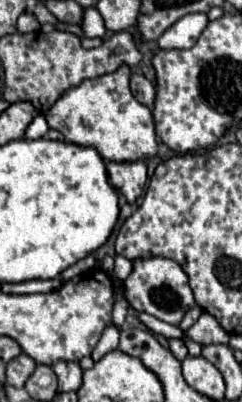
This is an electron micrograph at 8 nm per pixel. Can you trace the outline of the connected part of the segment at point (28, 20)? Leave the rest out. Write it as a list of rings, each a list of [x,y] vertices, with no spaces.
[[[20,17],[18,19],[18,33],[36,33],[38,27],[40,25],[34,17]]]

